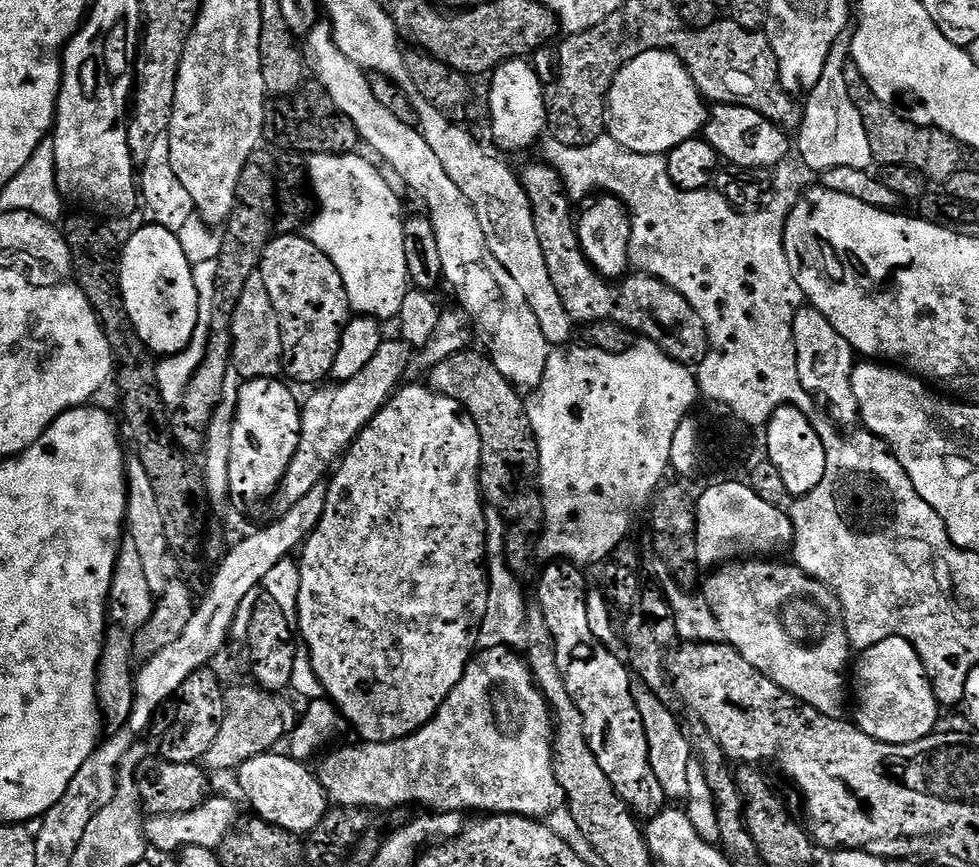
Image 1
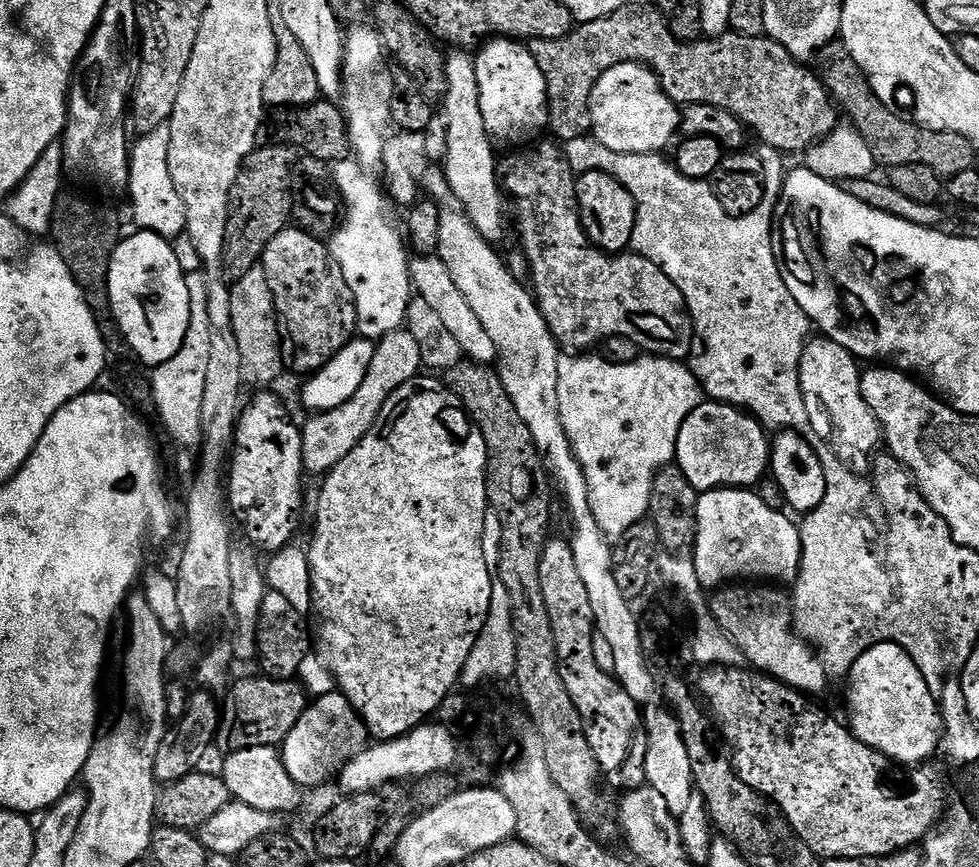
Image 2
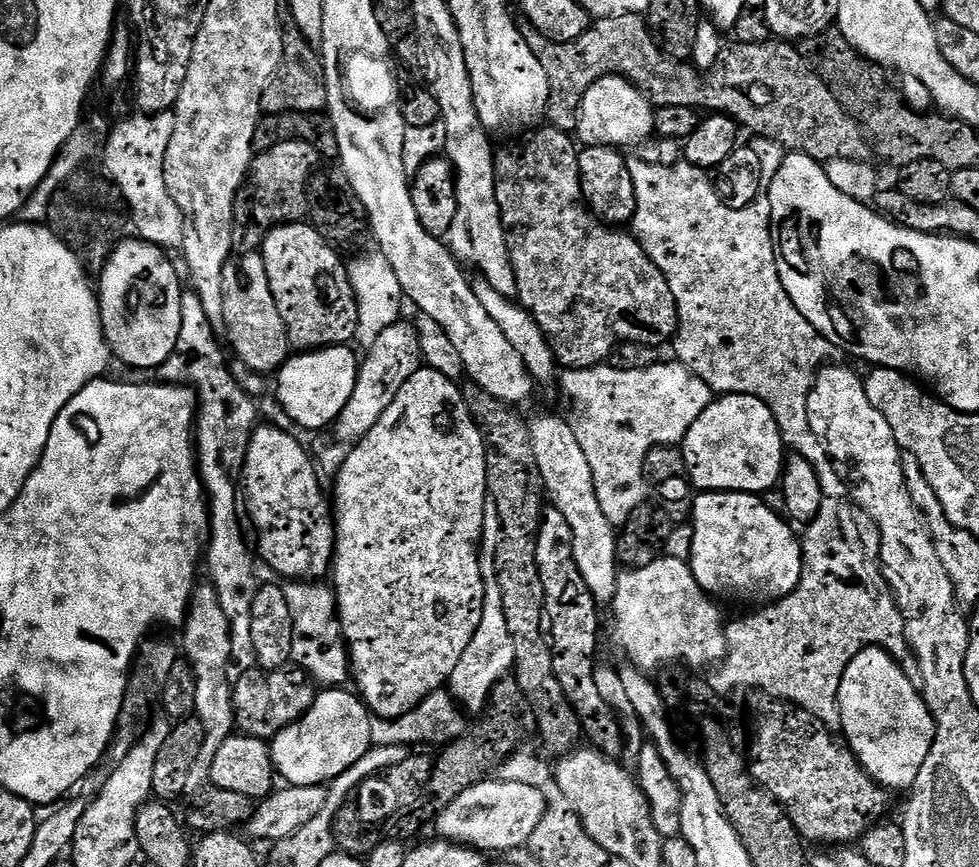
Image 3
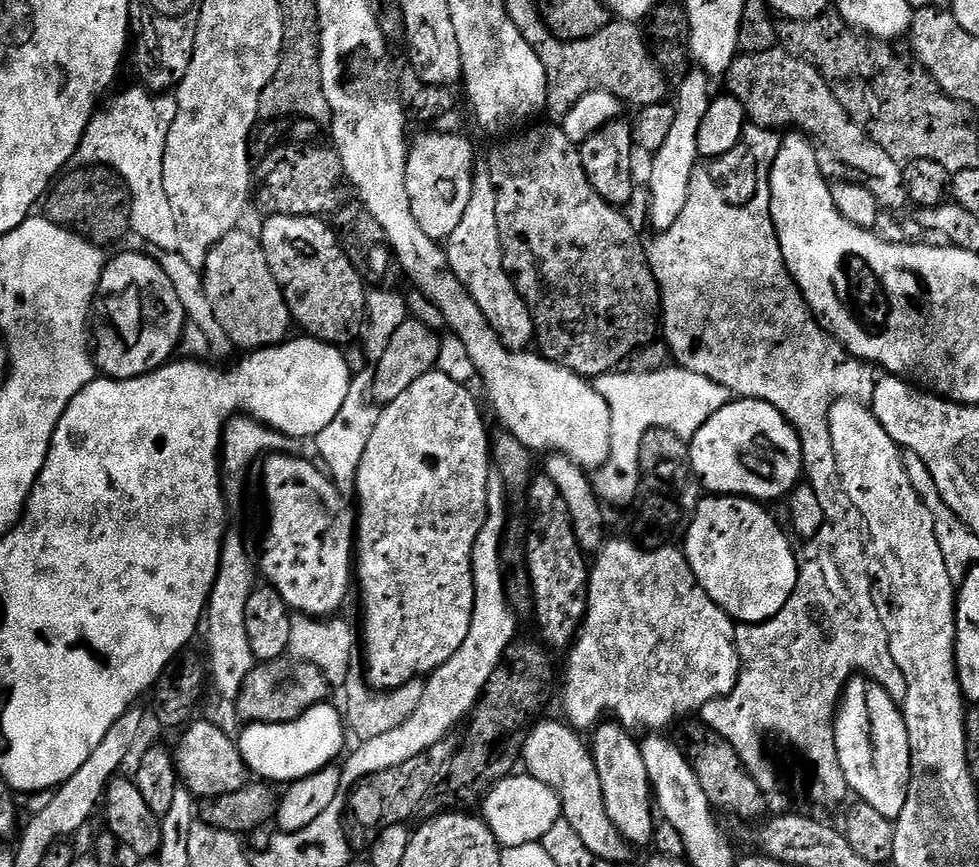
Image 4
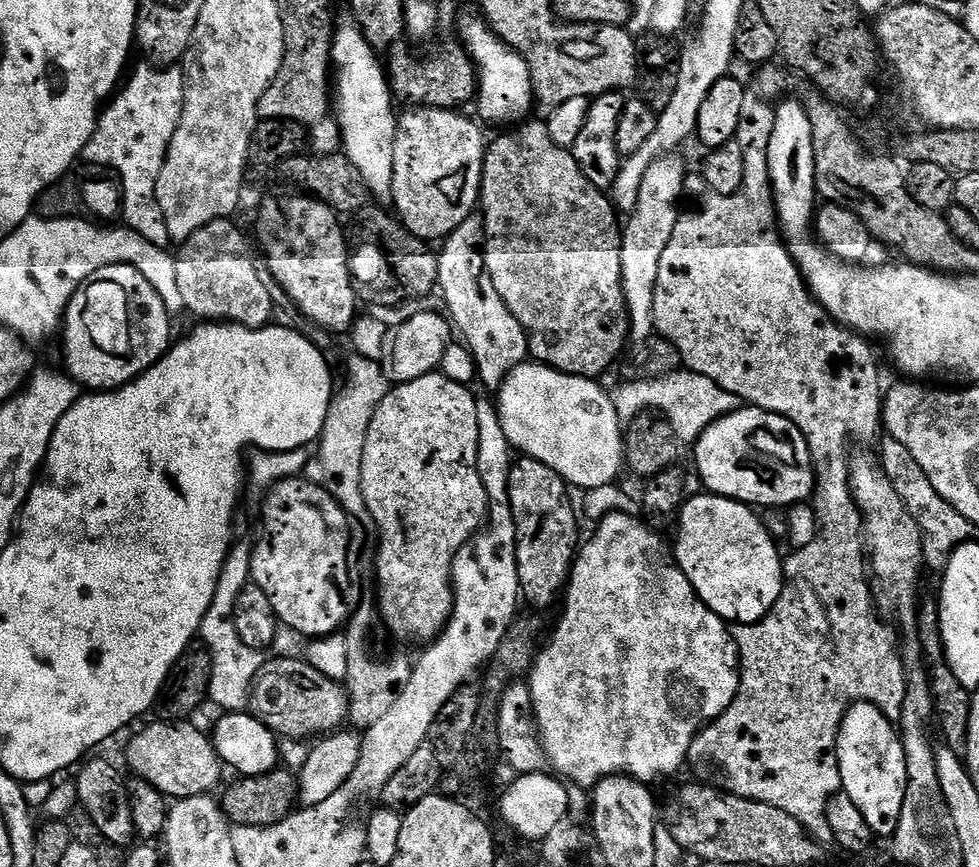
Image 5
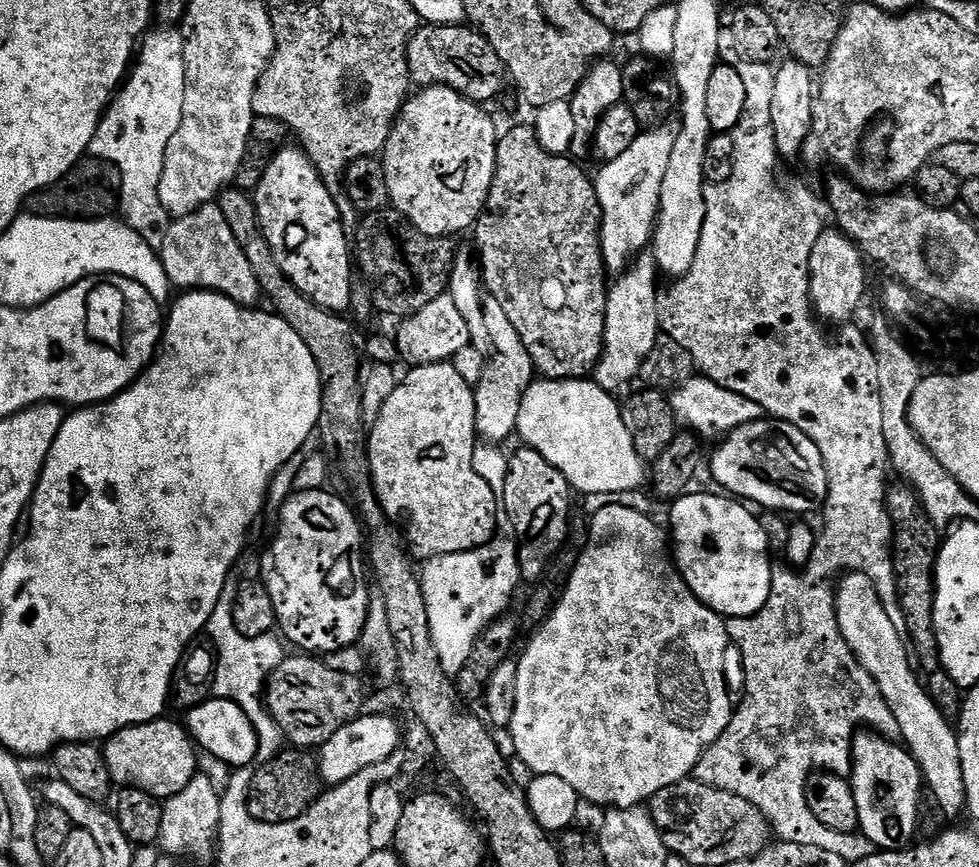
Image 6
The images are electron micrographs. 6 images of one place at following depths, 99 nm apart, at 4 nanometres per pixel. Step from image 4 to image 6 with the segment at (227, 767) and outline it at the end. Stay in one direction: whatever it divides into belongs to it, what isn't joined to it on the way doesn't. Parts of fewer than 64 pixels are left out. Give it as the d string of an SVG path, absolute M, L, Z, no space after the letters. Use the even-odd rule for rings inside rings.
M168 719L151 720L149 724L131 724L103 741L104 761L113 785L121 789L137 788L161 802L190 786L192 779L198 775L198 748L183 723L175 724Z

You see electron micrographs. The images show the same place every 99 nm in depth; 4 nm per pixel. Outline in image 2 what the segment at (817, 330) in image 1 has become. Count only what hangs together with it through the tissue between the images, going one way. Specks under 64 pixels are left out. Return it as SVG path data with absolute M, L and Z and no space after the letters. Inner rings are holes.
M825 336L811 337L804 345L799 364L799 384L807 399L822 406L830 420L833 455L853 471L863 472L871 465L874 450L883 441L877 416L861 396L862 368L844 346Z

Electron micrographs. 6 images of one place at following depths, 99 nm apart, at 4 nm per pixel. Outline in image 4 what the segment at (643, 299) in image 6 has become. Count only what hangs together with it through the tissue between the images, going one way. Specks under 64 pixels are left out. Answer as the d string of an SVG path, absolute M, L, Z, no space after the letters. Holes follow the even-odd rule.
M703 70L689 71L688 75L679 81L680 93L677 94L676 100L674 99L674 126L670 126L670 134L666 134L662 150L658 150L651 157L652 169L648 172L648 216L652 219L657 233L669 229L686 204L691 172L698 167L698 161L701 159L698 150L698 126L713 102L711 83L713 84L713 81Z

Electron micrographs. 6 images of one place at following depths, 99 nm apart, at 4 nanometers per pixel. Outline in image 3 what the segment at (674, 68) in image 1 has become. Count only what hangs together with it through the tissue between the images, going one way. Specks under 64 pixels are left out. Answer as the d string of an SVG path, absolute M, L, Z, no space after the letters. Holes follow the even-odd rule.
M604 76L586 94L580 103L580 114L574 125L575 135L584 146L606 146L629 150L640 144L656 131L654 105L634 87L629 80L620 76Z

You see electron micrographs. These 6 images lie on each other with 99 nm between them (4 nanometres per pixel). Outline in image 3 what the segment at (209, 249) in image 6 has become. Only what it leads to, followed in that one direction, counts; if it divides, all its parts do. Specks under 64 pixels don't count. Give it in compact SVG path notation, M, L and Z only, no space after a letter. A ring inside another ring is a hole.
M259 251L243 253L239 258L229 259L222 270L222 314L224 315L223 331L228 332L228 340L236 351L236 356L252 372L275 373L290 355L290 345L286 326L282 322L282 314L278 314L278 306L274 302L274 294L270 294L270 278L266 278L264 257Z

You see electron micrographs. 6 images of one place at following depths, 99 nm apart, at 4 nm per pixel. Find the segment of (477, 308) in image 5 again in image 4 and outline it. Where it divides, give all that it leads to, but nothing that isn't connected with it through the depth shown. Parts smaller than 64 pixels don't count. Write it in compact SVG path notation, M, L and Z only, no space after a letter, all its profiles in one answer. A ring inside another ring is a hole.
M477 167L472 177L470 200L466 202L466 214L446 241L448 266L462 282L462 286L486 318L488 325L500 336L509 350L524 350L533 343L536 331L532 316L523 298L518 294L514 282L504 268L502 242L498 234L498 202L494 182L487 167Z

